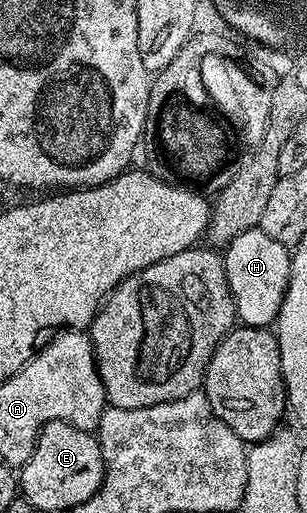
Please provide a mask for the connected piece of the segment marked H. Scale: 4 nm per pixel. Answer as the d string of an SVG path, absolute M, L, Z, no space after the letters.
M256 227L236 236L224 249L223 255L237 320L247 328L269 328L277 319L289 285L290 249Z

